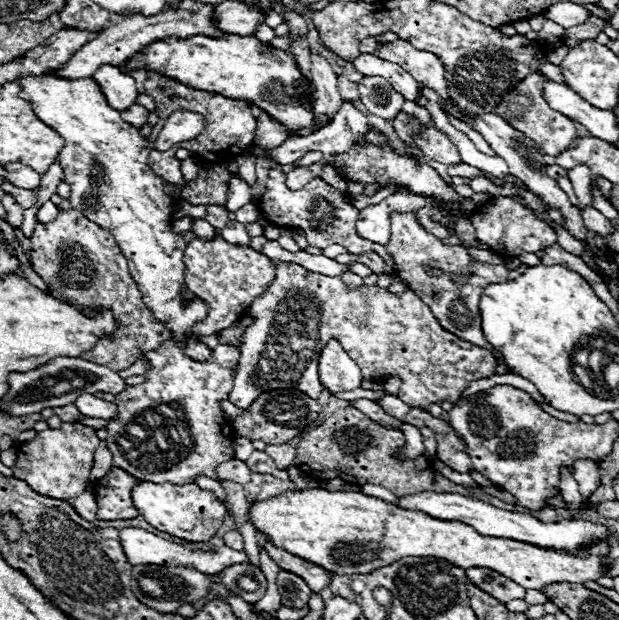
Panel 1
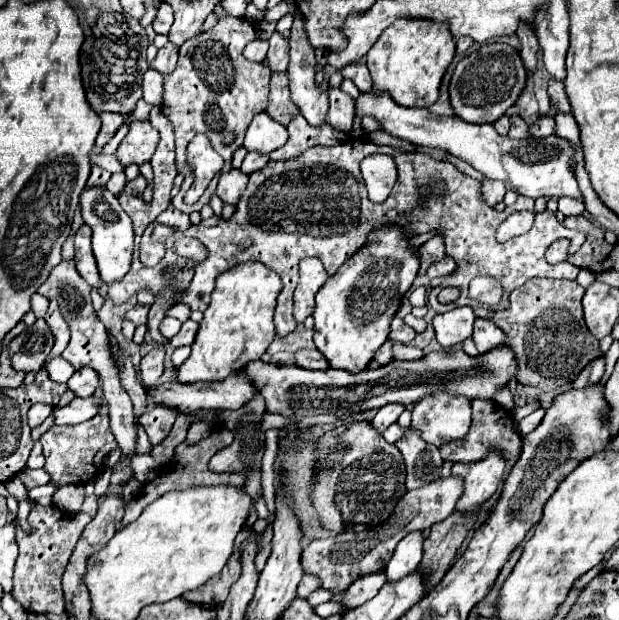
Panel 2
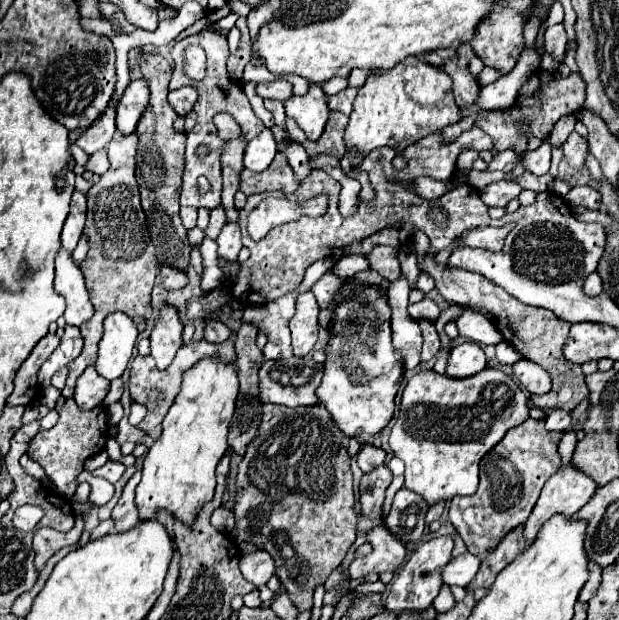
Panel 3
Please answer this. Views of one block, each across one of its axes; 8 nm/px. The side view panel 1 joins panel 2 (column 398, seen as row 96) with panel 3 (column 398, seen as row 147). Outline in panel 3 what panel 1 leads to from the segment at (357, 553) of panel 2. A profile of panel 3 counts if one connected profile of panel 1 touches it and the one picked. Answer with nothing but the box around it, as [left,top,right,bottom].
[350,526,406,578]

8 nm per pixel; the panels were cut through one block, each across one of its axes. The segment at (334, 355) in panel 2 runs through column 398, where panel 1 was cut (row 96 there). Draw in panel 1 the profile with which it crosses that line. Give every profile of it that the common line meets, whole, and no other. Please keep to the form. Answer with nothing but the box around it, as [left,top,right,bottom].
[120,36,314,134]

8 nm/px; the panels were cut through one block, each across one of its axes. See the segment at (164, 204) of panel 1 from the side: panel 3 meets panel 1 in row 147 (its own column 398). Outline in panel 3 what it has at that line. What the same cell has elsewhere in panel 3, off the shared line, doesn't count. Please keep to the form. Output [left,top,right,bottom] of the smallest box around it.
[344,56,460,156]

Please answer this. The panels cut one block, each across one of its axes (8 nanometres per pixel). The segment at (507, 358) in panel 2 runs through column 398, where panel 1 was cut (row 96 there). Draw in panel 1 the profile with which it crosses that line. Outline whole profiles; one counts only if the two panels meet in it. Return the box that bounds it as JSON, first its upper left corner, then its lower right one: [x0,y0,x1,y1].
[358,76,404,118]

